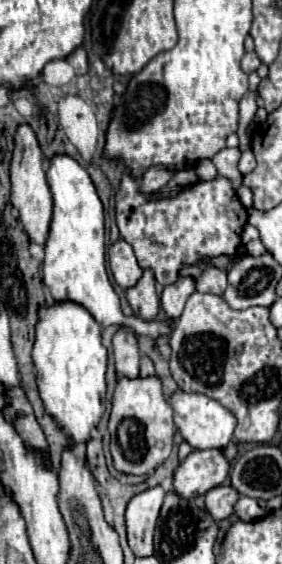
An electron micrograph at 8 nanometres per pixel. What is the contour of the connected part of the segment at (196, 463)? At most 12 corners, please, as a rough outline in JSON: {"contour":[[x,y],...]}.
{"contour":[[194,449],[174,473],[180,497],[222,485],[230,463],[220,449]]}

